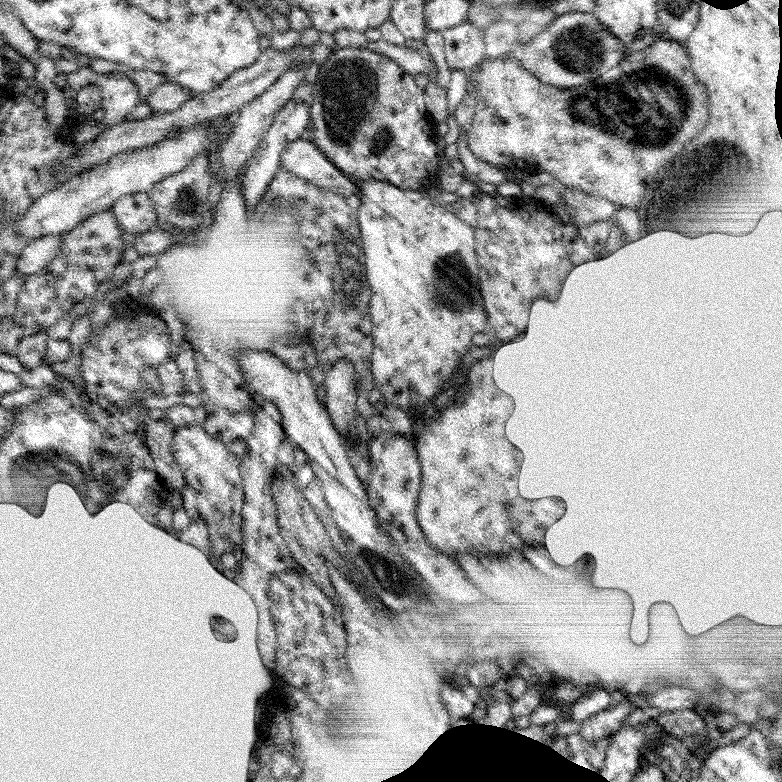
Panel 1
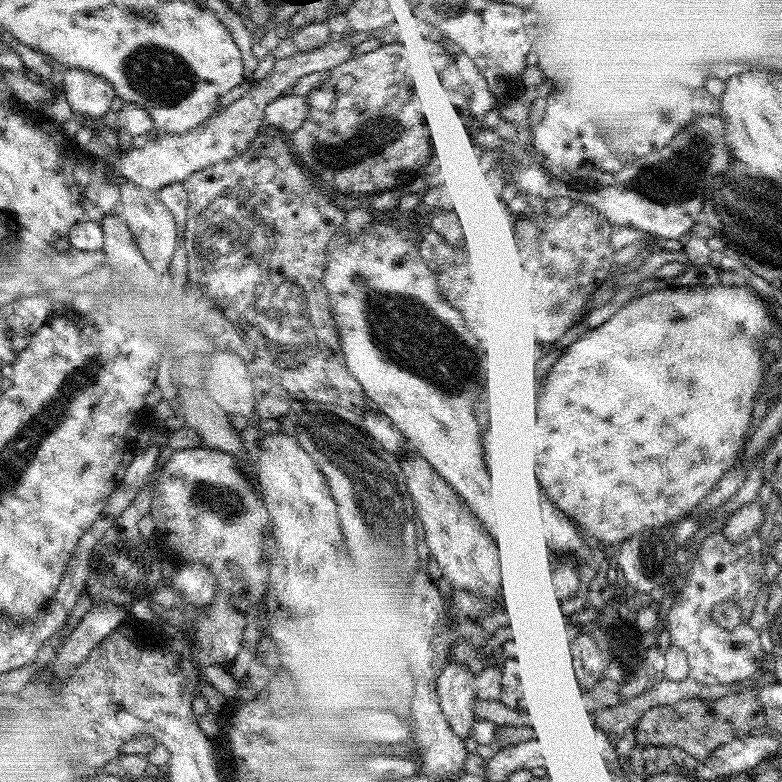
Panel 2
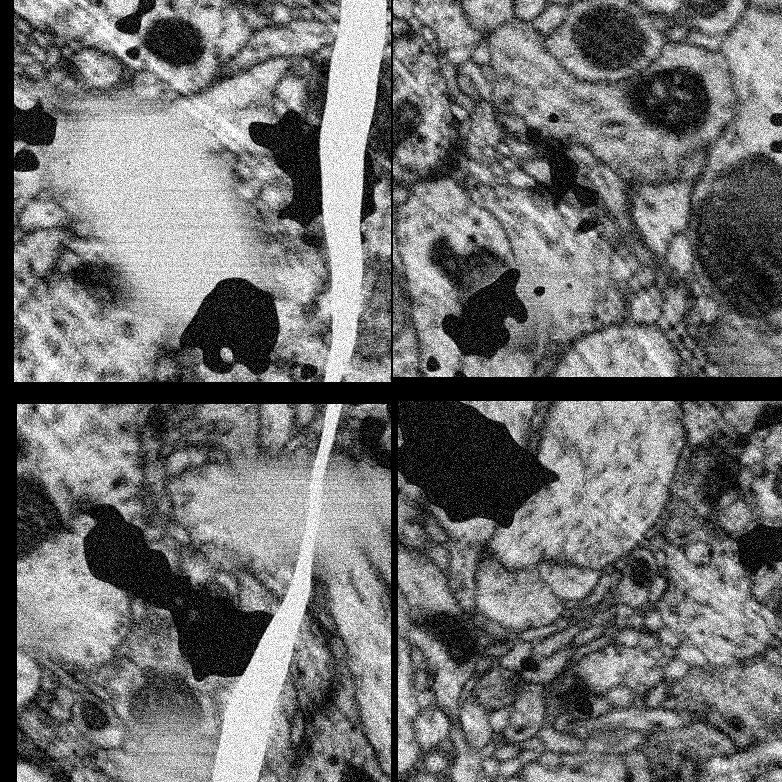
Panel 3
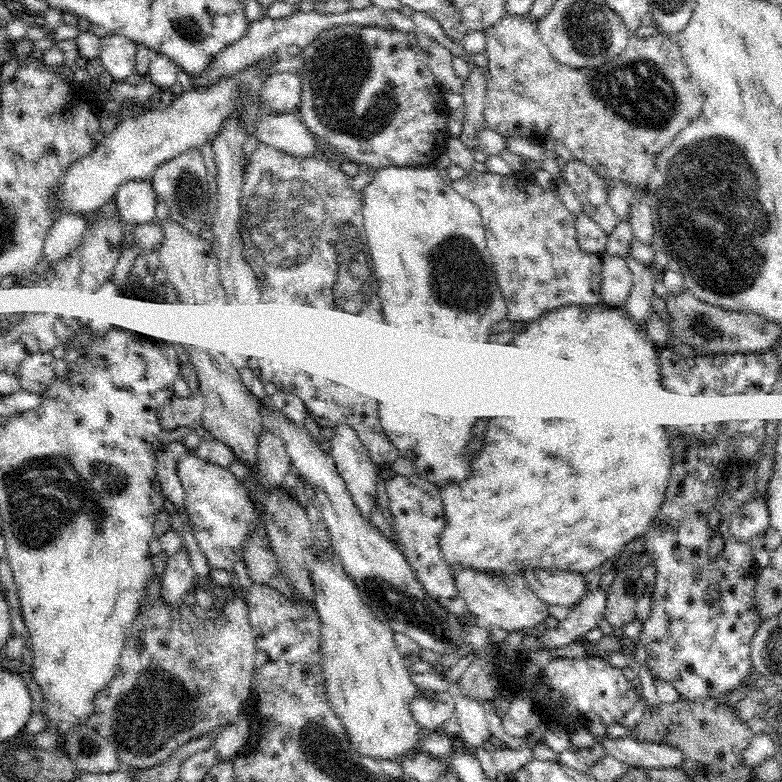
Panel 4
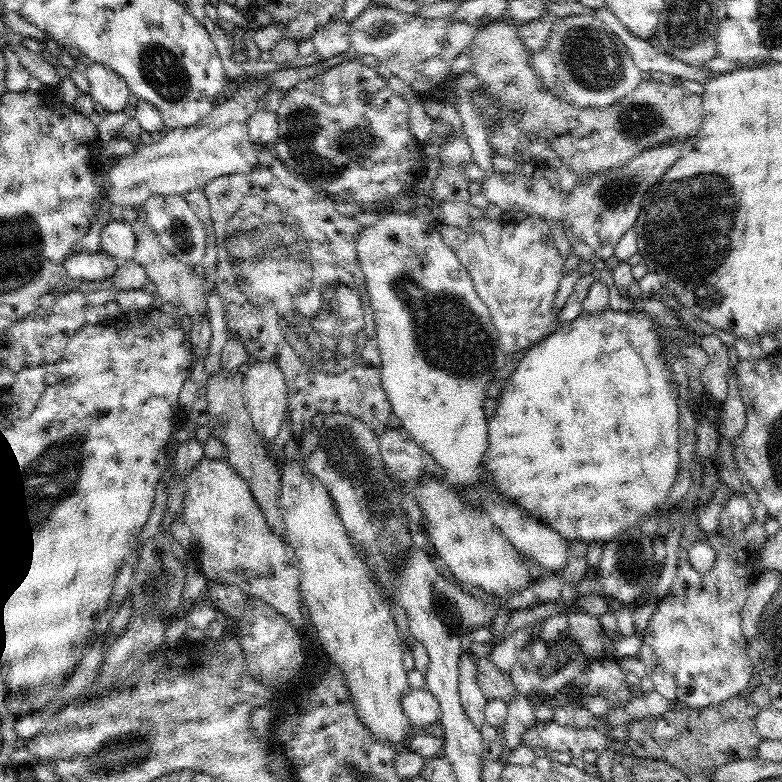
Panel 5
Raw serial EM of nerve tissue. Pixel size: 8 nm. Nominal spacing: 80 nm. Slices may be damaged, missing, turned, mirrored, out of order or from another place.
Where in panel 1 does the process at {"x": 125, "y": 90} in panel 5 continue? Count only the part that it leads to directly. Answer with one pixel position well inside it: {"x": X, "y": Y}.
{"x": 120, "y": 96}

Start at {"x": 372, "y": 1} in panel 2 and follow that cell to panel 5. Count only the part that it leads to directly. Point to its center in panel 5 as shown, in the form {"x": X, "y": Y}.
{"x": 332, "y": 38}

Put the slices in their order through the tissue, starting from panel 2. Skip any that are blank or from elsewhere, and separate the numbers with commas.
2, 5, 3, 4, 1

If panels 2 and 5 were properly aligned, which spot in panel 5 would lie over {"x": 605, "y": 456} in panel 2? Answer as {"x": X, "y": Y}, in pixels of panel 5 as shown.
{"x": 568, "y": 453}

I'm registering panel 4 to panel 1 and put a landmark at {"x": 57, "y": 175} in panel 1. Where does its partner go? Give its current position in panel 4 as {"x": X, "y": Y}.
{"x": 67, "y": 154}

